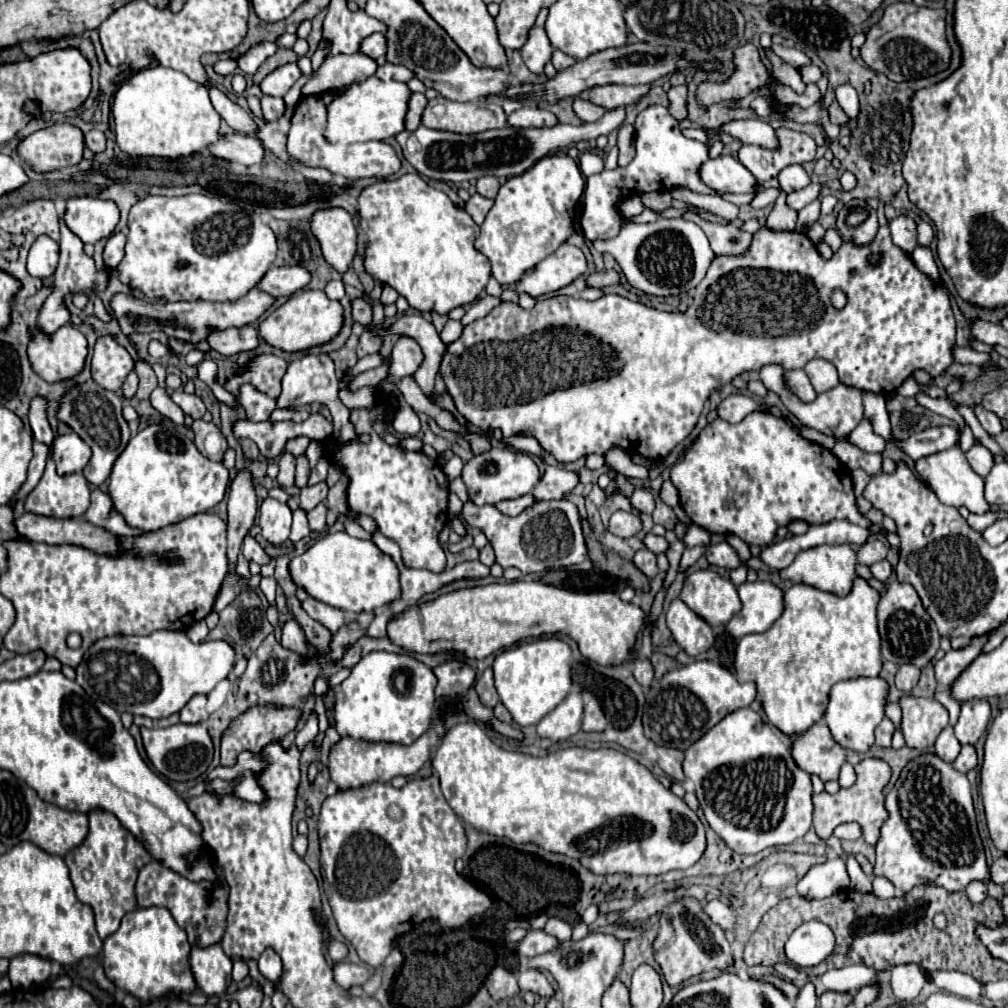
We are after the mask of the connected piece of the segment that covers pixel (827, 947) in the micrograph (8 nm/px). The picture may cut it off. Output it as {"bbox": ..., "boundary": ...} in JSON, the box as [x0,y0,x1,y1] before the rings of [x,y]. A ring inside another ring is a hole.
{"bbox":[786,920,834,966],"boundary":[[[810,920],[800,924],[786,942],[786,956],[798,966],[816,966],[834,950],[832,930],[818,922]]]}

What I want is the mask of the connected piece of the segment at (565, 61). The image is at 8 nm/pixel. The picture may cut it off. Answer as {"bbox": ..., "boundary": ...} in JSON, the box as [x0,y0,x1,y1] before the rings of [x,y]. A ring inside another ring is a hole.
{"bbox":[552,50,576,70],"boundary":[[[554,50],[554,52],[552,52],[552,64],[554,64],[554,68],[556,68],[556,70],[564,70],[564,68],[572,66],[574,62],[576,62],[574,58],[566,56],[566,54],[564,54],[564,52],[560,52],[560,50]]]}

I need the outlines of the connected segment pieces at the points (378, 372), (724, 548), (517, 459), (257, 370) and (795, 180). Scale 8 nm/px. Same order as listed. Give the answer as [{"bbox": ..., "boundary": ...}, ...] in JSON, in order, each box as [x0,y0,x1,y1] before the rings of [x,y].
[{"bbox":[348,360,390,392],"boundary":[[[386,360],[382,366],[374,368],[374,370],[368,370],[368,372],[362,372],[358,374],[350,384],[348,384],[348,390],[350,392],[356,392],[364,386],[378,386],[382,380],[388,380],[388,368],[390,368],[390,360]]]},{"bbox":[704,542,740,568],"boundary":[[[728,542],[708,544],[704,556],[714,566],[724,566],[724,568],[736,568],[736,566],[740,566],[740,558],[738,558],[738,554],[734,552],[734,548]]]},{"bbox":[462,446,540,506],"boundary":[[[492,446],[490,452],[474,456],[472,460],[468,460],[464,464],[462,480],[468,488],[470,500],[474,504],[482,506],[482,504],[496,504],[496,502],[508,500],[508,498],[520,498],[520,496],[532,492],[536,482],[540,480],[540,470],[528,454],[514,452],[504,446]]]},{"bbox":[224,354,288,398],"boundary":[[[260,354],[254,356],[240,374],[230,376],[224,382],[224,388],[234,396],[240,396],[242,384],[252,384],[258,392],[268,394],[270,398],[280,396],[280,380],[284,376],[288,362],[274,356],[274,354]]]},{"bbox":[778,164,810,194],"boundary":[[[792,164],[788,168],[784,168],[778,176],[778,182],[780,182],[780,188],[790,194],[794,190],[800,190],[800,188],[806,188],[810,184],[810,176],[806,174],[806,170],[800,166],[800,164]]]}]

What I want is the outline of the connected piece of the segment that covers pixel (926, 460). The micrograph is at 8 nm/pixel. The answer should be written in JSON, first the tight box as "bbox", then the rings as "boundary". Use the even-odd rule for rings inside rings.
{"bbox":[916,446,990,514],"boundary":[[[958,446],[916,460],[916,472],[934,490],[934,494],[942,504],[956,506],[956,508],[966,506],[974,514],[984,514],[990,510],[988,502],[984,500],[984,480],[968,466],[966,456]]]}

